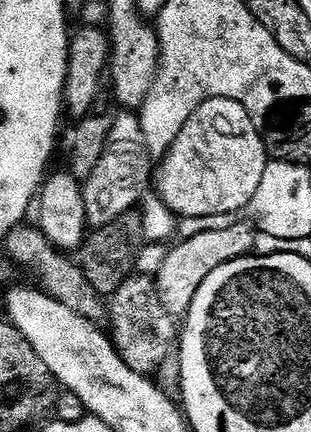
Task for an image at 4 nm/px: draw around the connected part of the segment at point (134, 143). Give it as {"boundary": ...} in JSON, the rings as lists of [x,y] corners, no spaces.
{"boundary":[[[122,110],[118,114],[113,124],[109,125],[106,146],[103,147],[102,157],[96,169],[82,184],[86,221],[93,229],[114,221],[128,211],[133,211],[141,201],[145,191],[144,184],[147,180],[149,183],[152,174],[139,115],[130,110]]]}

